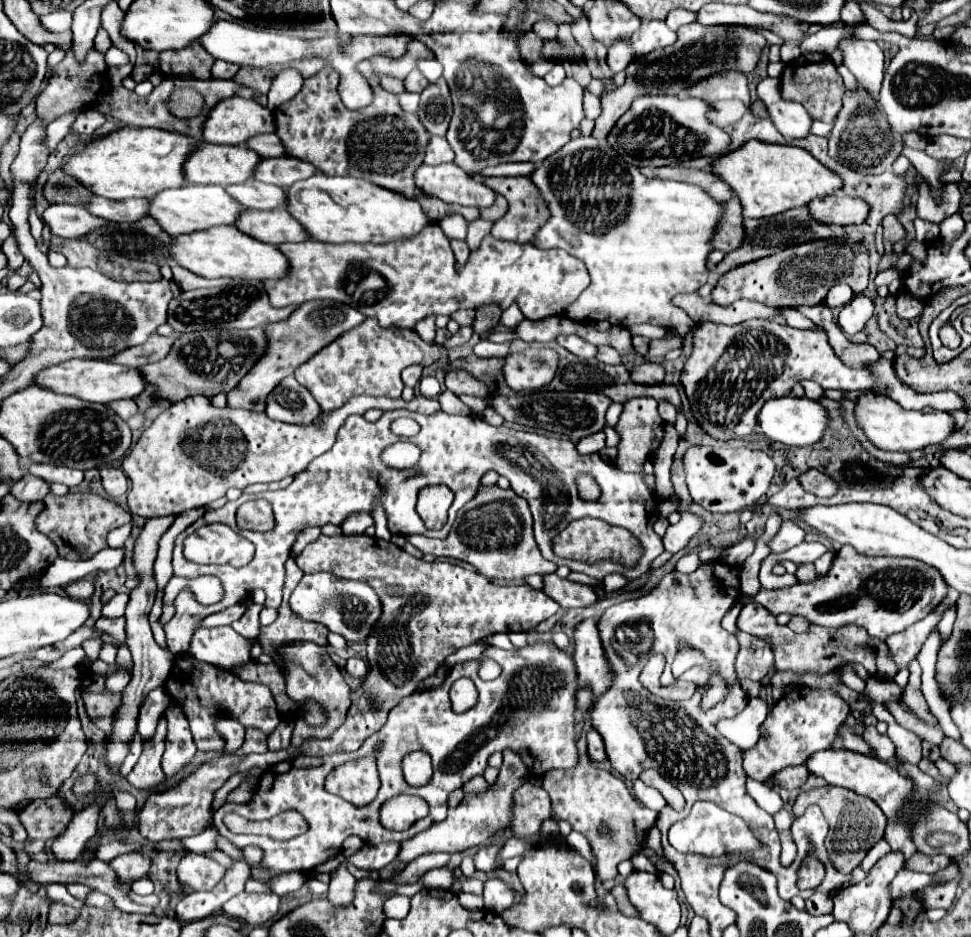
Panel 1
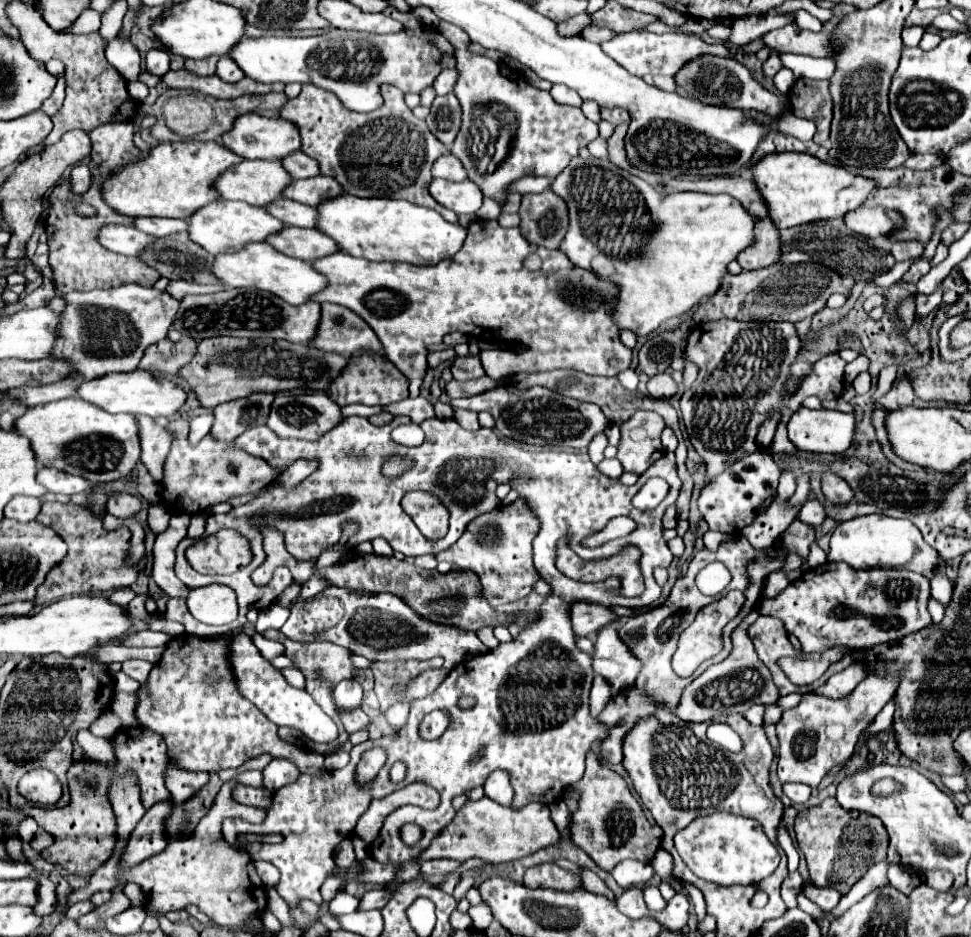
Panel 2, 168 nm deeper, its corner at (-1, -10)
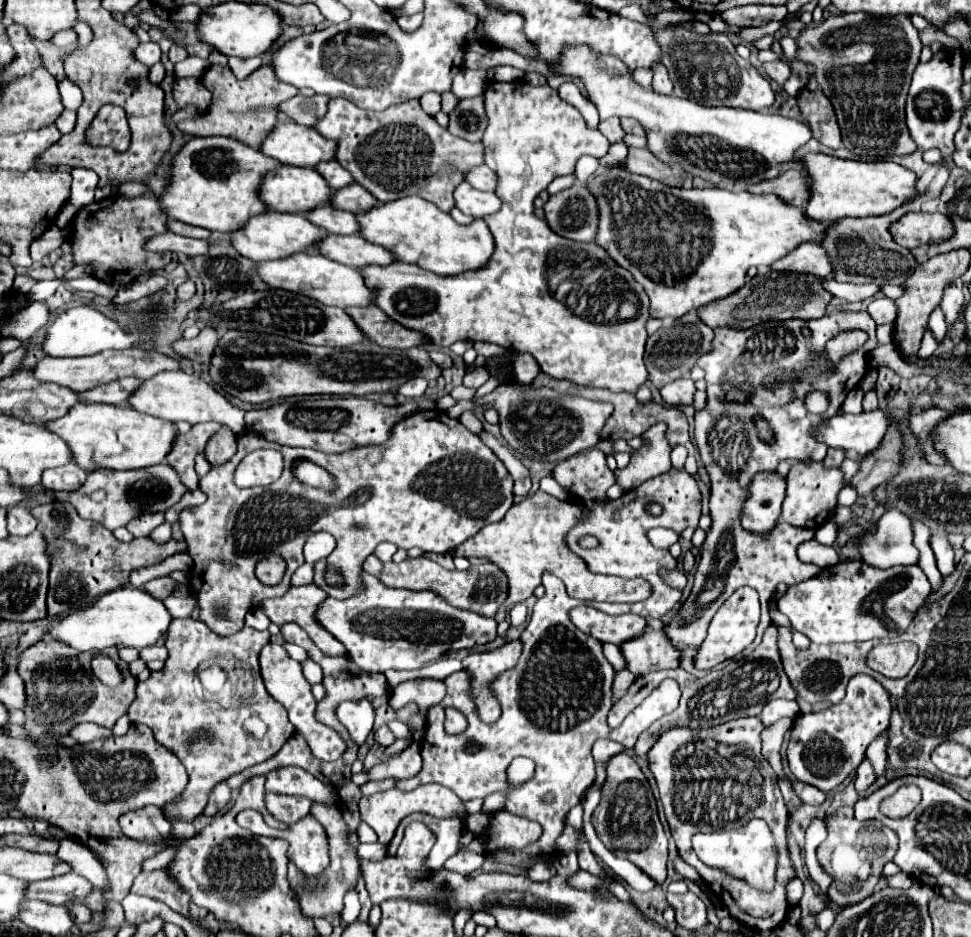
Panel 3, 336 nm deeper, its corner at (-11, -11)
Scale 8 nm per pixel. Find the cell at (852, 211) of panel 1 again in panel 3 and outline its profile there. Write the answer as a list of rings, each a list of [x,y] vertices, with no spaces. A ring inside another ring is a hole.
[[[918,211],[902,215],[888,227],[888,231],[898,245],[914,249],[918,245],[926,245],[942,237],[948,237],[952,233],[952,223],[942,213]]]

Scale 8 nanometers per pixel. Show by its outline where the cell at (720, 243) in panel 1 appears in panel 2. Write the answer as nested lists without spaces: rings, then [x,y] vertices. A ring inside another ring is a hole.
[[[764,218],[756,226],[756,244],[740,252],[738,264],[744,270],[758,270],[772,266],[780,260],[780,232],[770,218]]]

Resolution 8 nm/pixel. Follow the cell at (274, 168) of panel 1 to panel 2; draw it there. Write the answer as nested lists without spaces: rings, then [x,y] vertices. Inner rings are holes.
[[[316,176],[306,180],[292,180],[292,184],[284,190],[284,196],[308,206],[318,206],[328,198],[338,198],[342,192],[342,186],[334,178]]]

